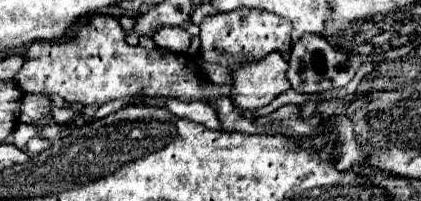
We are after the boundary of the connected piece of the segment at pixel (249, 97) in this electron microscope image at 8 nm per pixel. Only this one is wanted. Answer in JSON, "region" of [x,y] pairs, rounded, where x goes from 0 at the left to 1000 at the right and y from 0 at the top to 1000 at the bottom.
{"region":[[[663,259],[634,269],[615,308],[591,308],[553,358],[553,507],[577,547],[625,537],[653,478],[691,438],[682,378],[682,308]]]}

